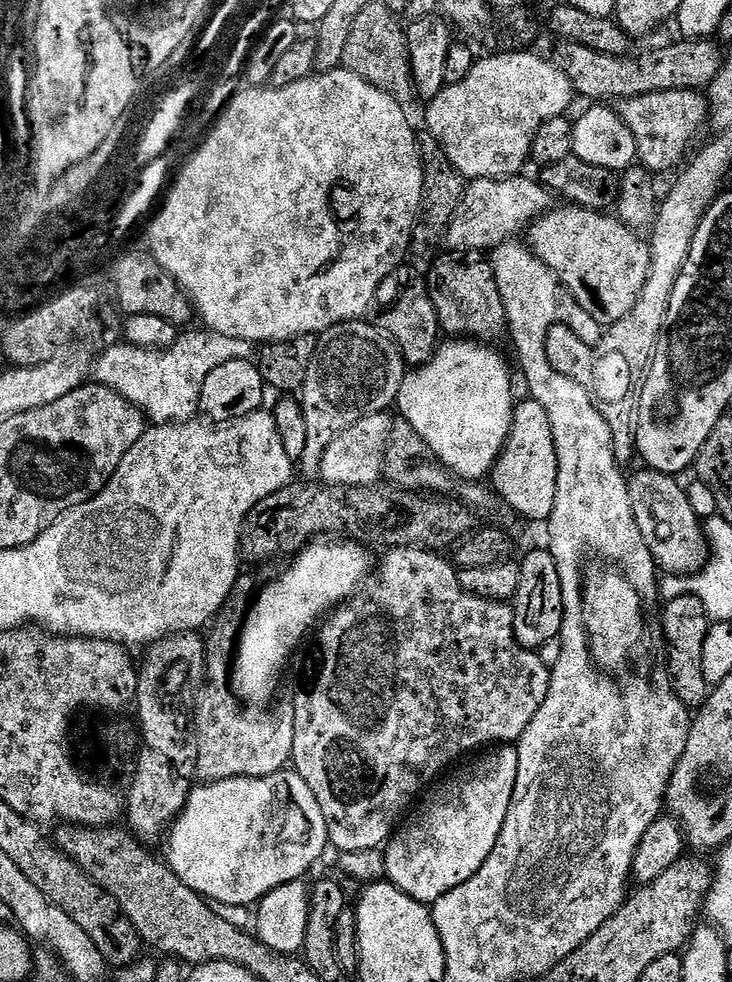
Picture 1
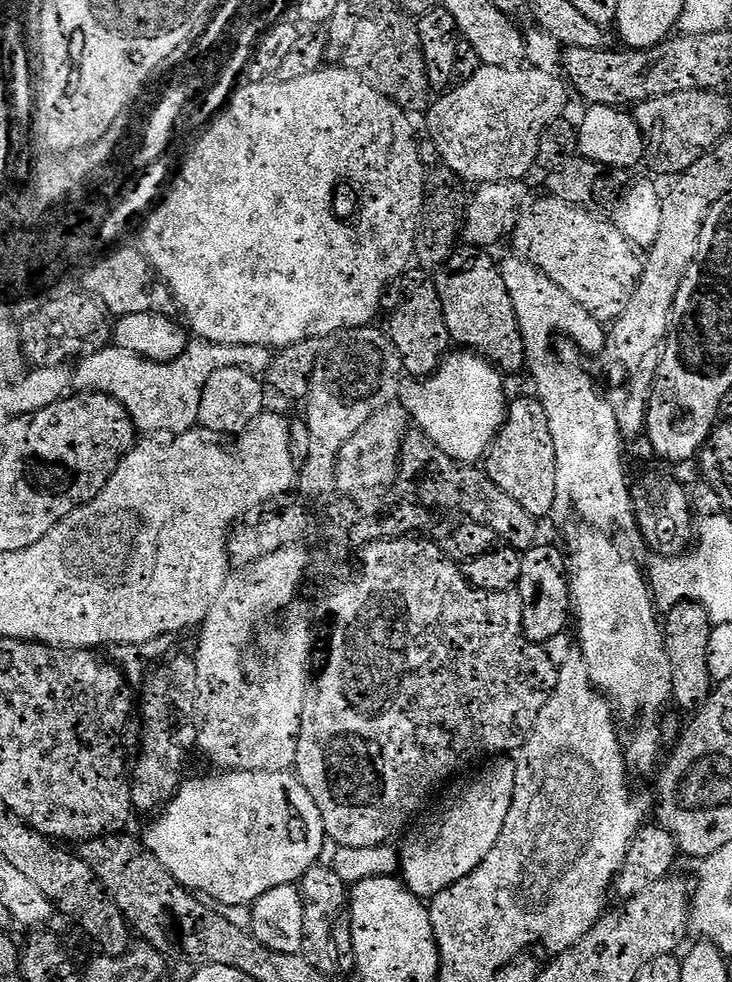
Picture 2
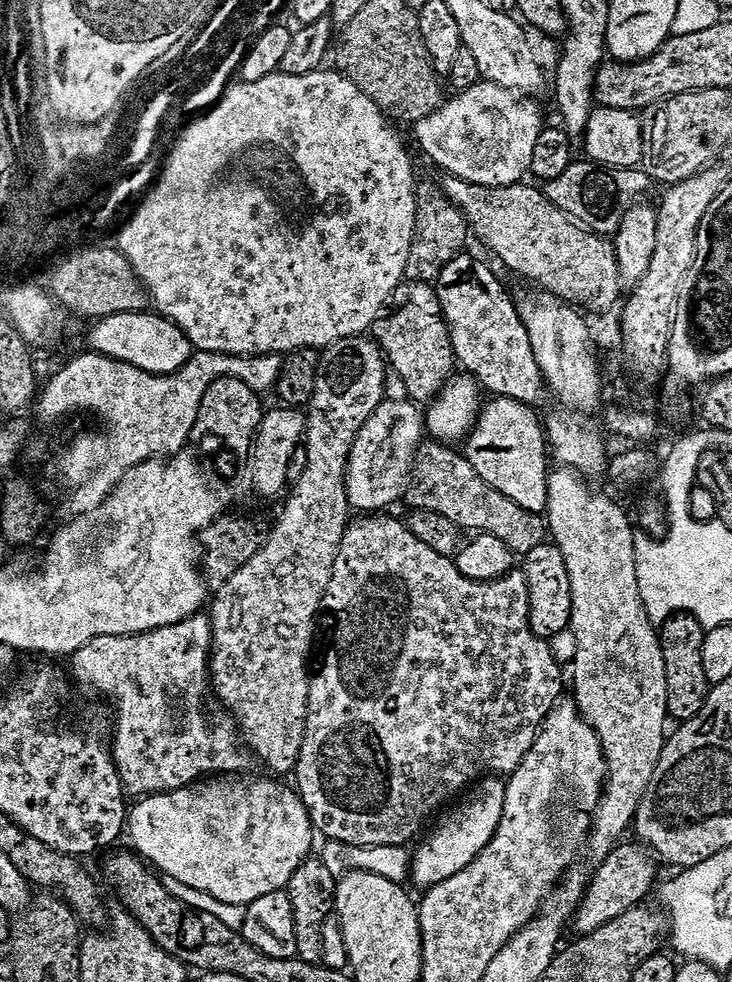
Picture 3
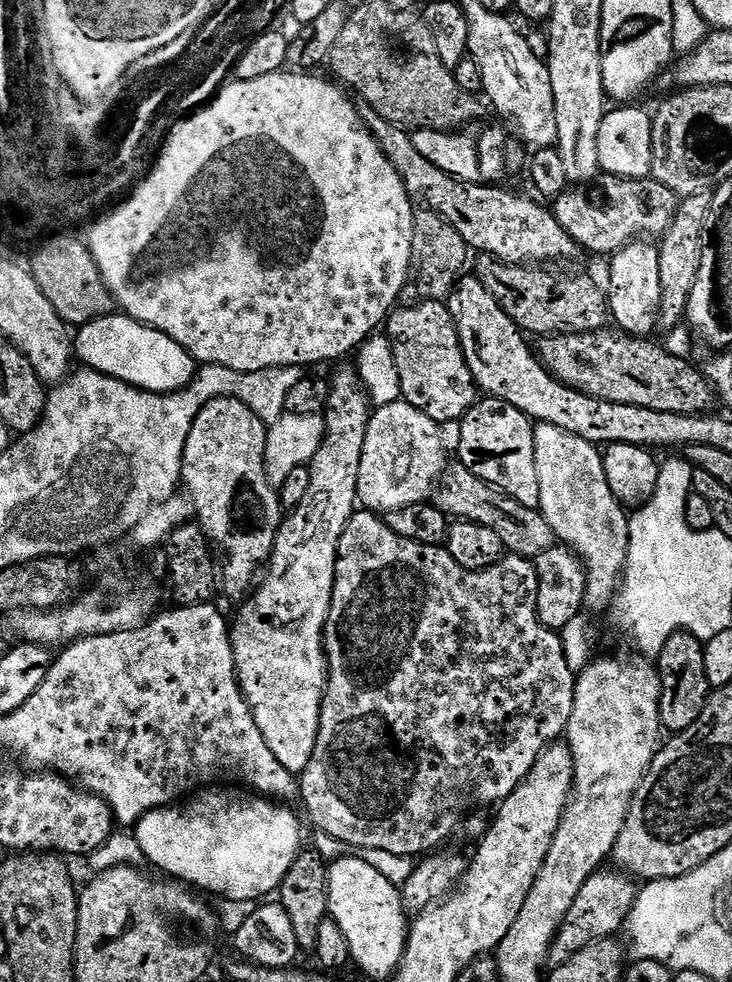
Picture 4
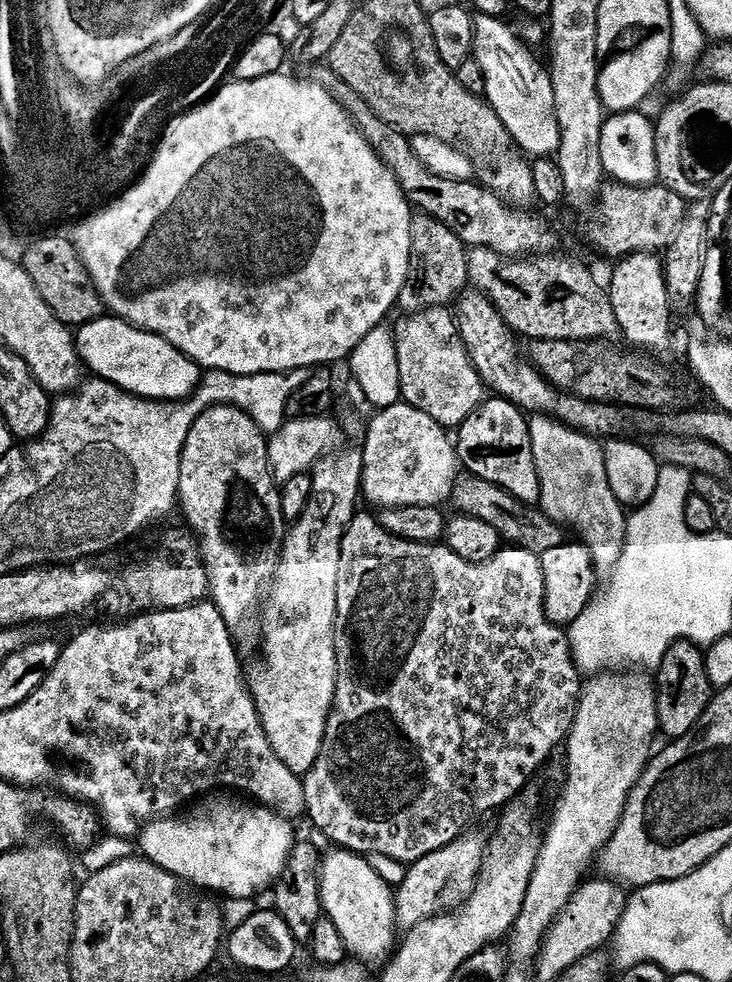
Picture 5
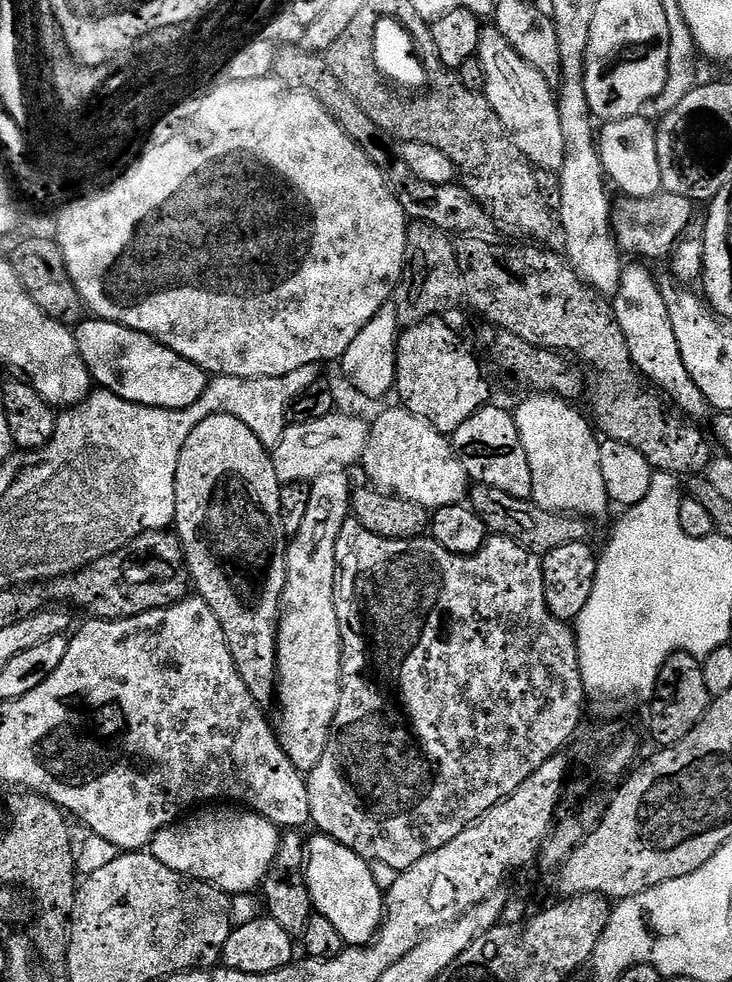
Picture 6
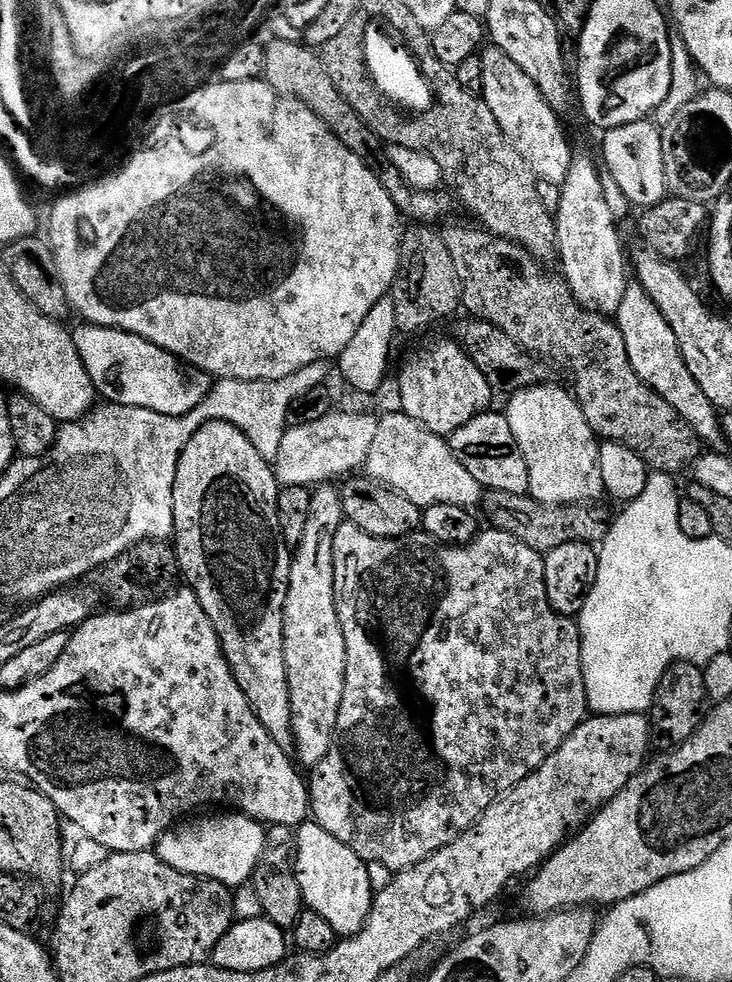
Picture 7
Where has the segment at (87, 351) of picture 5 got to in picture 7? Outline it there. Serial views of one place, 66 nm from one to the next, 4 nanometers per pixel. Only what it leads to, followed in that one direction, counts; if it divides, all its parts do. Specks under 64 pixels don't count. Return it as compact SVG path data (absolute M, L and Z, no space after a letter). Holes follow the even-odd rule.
M87 322L79 326L81 328L71 329L72 341L97 393L106 390L104 378L108 378L120 392L120 396L114 396L118 398L118 404L154 410L167 416L190 414L194 406L198 406L208 397L214 383L213 377L202 369L187 364L185 360L178 359L164 348L154 346L154 342L117 328L103 328Z

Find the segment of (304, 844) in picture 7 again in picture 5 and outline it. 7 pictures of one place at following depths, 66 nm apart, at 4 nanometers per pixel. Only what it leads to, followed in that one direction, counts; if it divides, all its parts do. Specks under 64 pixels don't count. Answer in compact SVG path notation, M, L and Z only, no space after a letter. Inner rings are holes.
M332 850L329 856L325 855L320 866L320 901L324 907L323 915L334 922L334 926L338 926L338 934L342 934L349 953L355 959L361 962L384 962L393 955L394 945L397 943L396 897L393 885L388 885L367 862L369 863L363 855L347 850Z

